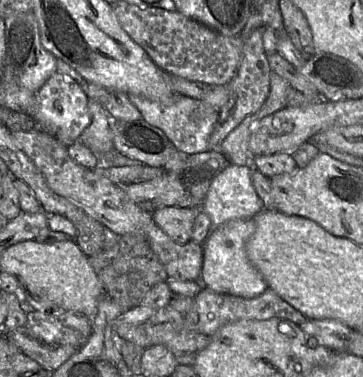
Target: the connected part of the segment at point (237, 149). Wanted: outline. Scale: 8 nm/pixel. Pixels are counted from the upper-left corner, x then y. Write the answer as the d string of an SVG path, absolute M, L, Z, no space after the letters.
M246 117L221 143L220 151L230 164L252 166L256 155L250 151L248 140L258 129L259 121Z

